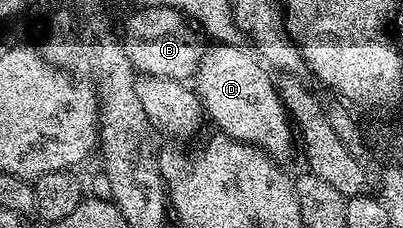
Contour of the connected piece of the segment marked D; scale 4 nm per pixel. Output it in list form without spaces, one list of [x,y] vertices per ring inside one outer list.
[[[213,44],[210,47],[202,53],[201,66],[195,75],[195,89],[206,115],[213,118],[220,133],[240,142],[252,142],[274,156],[287,153],[295,146],[295,127],[274,79],[269,79],[270,71],[241,46]]]

